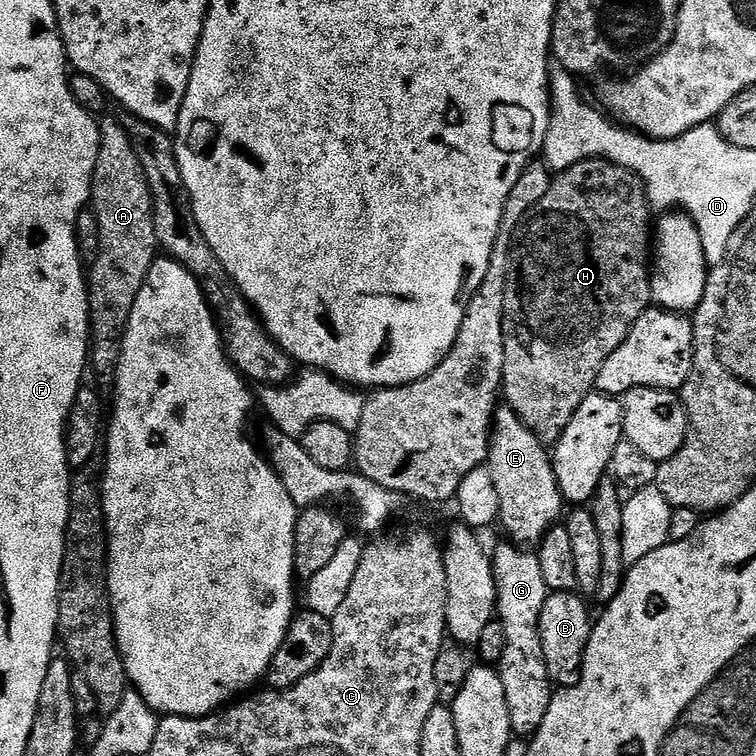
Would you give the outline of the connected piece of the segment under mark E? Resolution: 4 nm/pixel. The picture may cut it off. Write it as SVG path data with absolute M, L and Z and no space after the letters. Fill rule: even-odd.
M497 407L486 466L498 489L499 523L508 531L507 539L518 546L537 545L551 528L557 527L556 519L560 511L561 516L565 511L566 501L556 481L549 449L520 421L513 408Z

